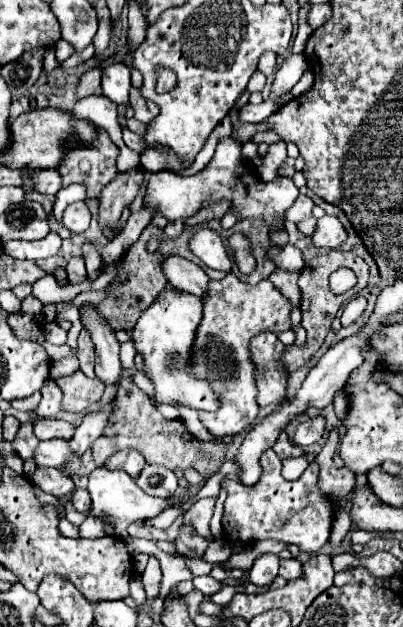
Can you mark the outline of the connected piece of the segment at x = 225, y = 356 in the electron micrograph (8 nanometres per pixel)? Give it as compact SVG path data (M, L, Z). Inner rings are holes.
M226 274L222 280L210 280L210 290L204 296L204 318L194 342L194 360L190 372L198 378L206 378L216 386L222 396L222 406L216 412L200 412L202 424L214 436L236 436L244 428L256 424L256 384L254 366L248 358L248 342L252 336L270 330L280 334L290 328L292 304L284 298L270 280L262 280L256 286L240 282L234 274Z

